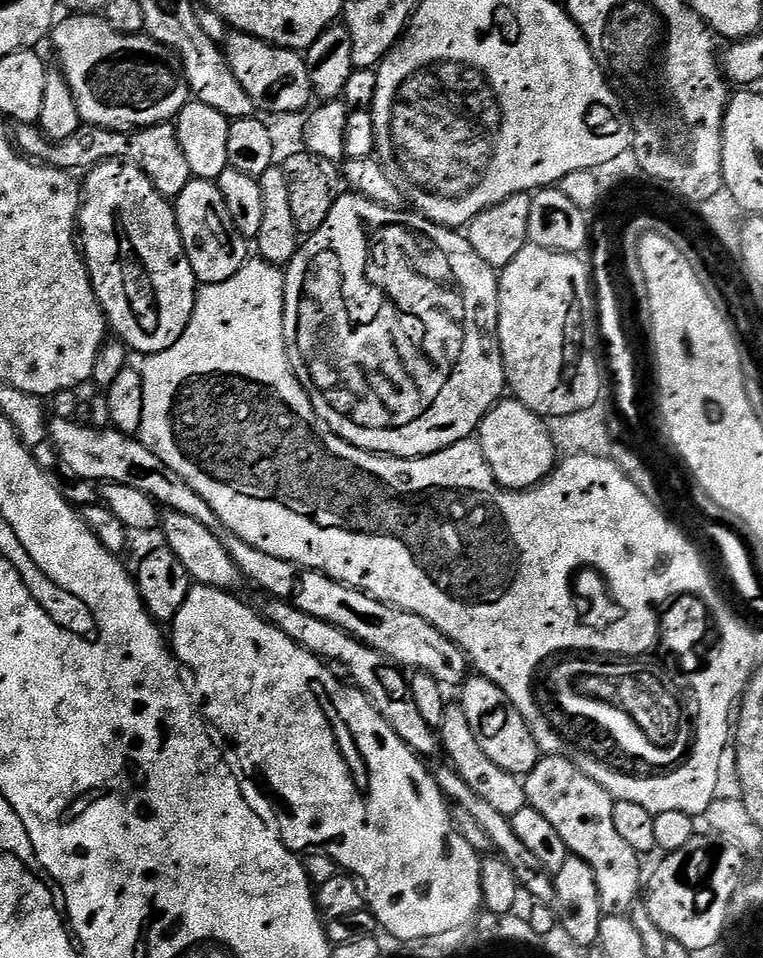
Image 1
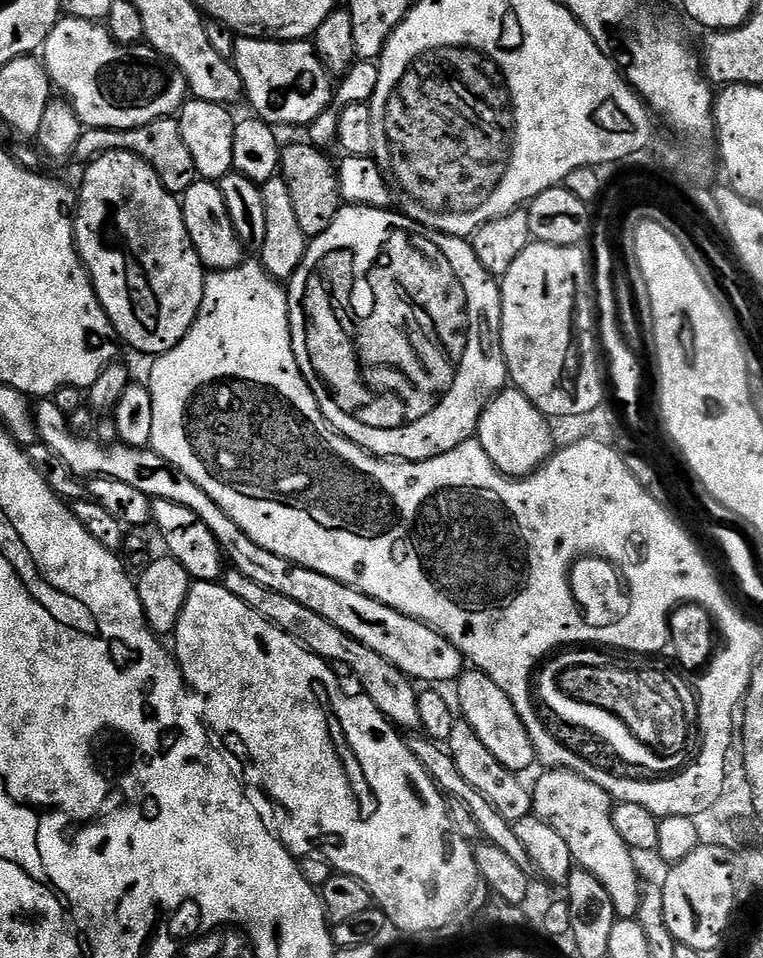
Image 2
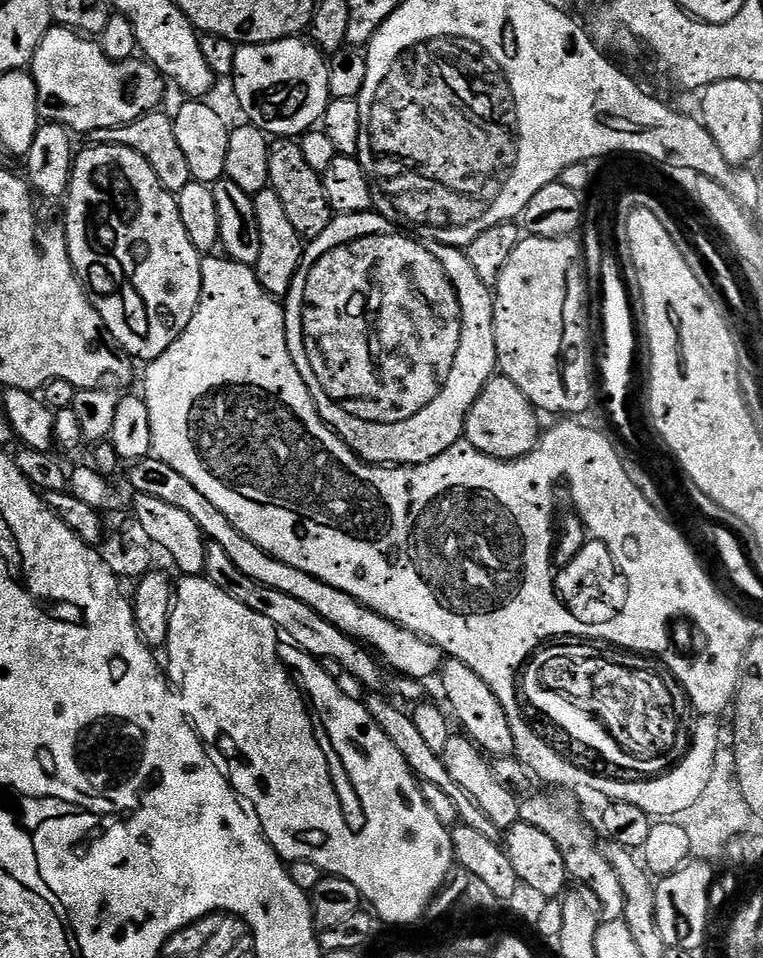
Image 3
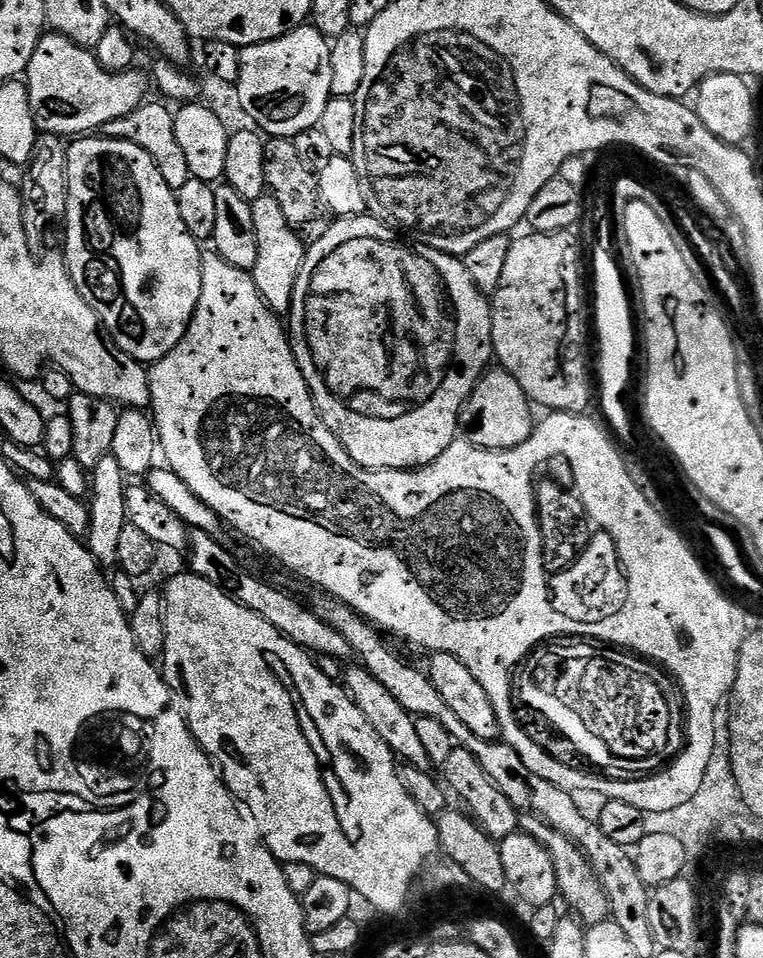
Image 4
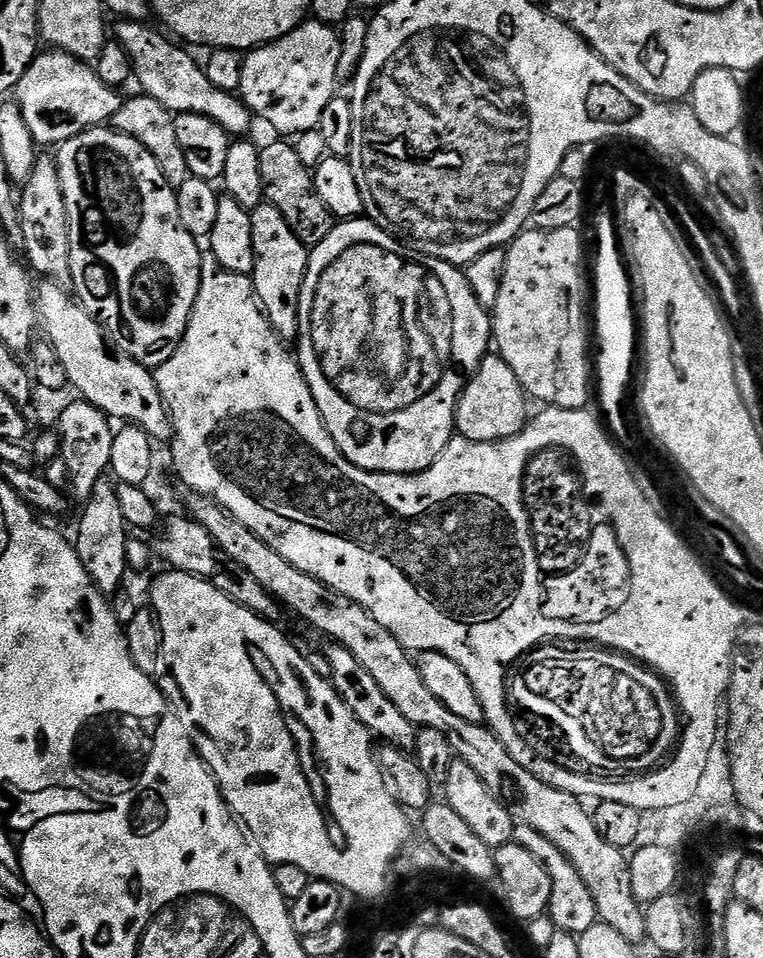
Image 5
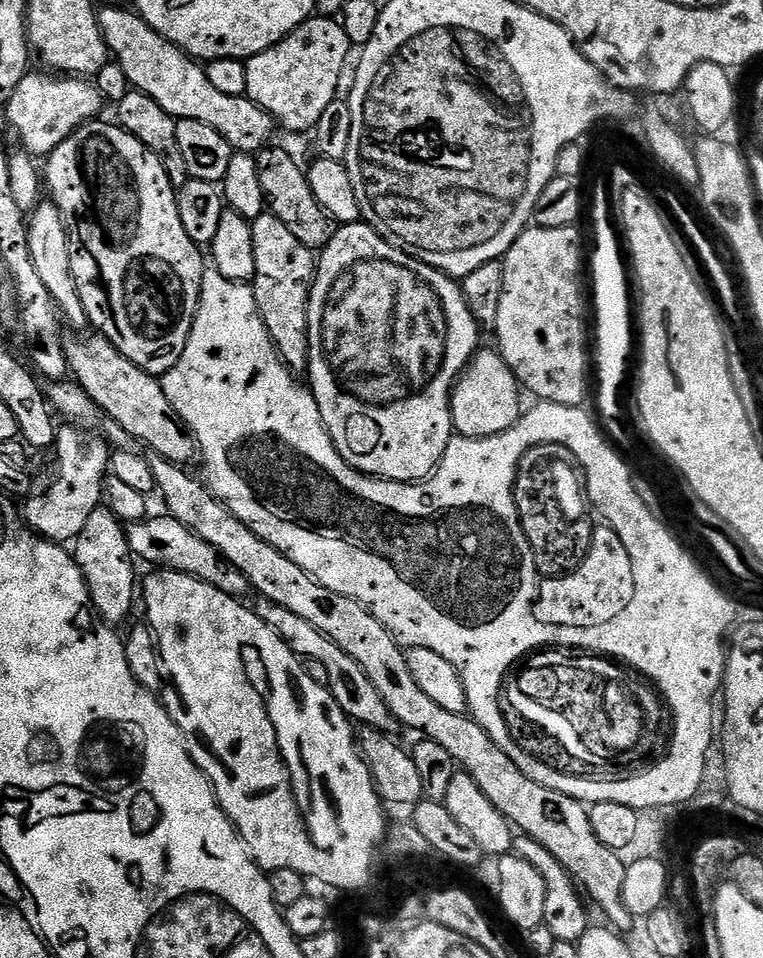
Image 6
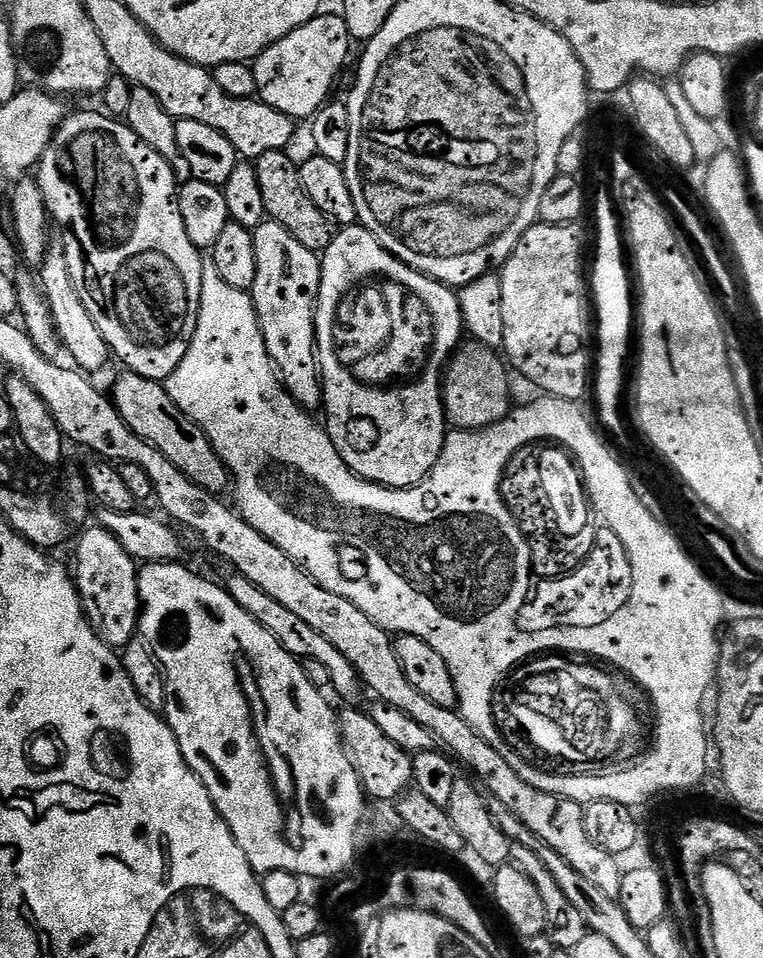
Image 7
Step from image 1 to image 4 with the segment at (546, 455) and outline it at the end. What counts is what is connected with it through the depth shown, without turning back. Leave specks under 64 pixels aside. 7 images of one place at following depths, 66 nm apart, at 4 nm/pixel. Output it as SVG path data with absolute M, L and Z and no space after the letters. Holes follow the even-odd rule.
M503 370L485 371L479 384L472 389L460 412L460 428L474 446L501 452L522 446L530 438L533 425L530 418L530 400L510 373Z

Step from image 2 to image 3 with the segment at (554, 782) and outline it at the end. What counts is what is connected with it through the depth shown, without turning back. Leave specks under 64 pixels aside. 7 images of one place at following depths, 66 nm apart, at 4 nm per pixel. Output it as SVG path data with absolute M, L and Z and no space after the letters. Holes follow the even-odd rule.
M544 790L541 796L525 799L520 805L520 818L523 823L538 826L542 834L554 838L554 846L562 850L562 858L568 867L569 877L581 885L592 888L599 900L603 915L608 918L620 918L624 915L624 895L620 879L611 864L604 858L584 816L580 813L580 804L575 795L567 790Z

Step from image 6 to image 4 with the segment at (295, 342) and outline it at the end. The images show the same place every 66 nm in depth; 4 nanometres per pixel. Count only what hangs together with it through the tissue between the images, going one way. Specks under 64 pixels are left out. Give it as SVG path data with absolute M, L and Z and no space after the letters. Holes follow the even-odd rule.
M270 194L260 196L252 201L254 210L254 230L258 234L258 262L252 267L252 280L258 286L260 297L268 304L271 312L288 314L292 310L292 295L298 282L298 274L304 265L306 245L303 240L290 230L282 206Z

